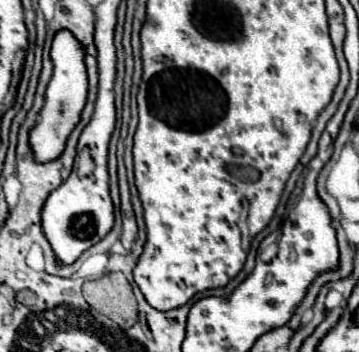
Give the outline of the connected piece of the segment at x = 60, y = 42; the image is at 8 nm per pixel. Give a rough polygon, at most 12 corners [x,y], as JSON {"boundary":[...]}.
{"boundary":[[58,30],[40,120],[28,144],[36,162],[64,150],[86,106],[84,50]]}

